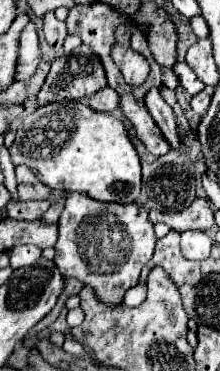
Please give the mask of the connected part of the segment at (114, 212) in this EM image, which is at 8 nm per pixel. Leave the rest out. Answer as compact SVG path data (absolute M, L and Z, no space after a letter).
M73 193L67 197L65 211L59 219L59 239L55 243L55 265L59 267L63 277L75 277L81 283L93 287L99 295L99 299L107 305L119 305L123 301L123 295L129 287L137 285L139 273L143 265L149 263L155 251L157 237L153 233L153 223L147 219L149 209L121 203L101 203L97 199L89 199L89 195Z

